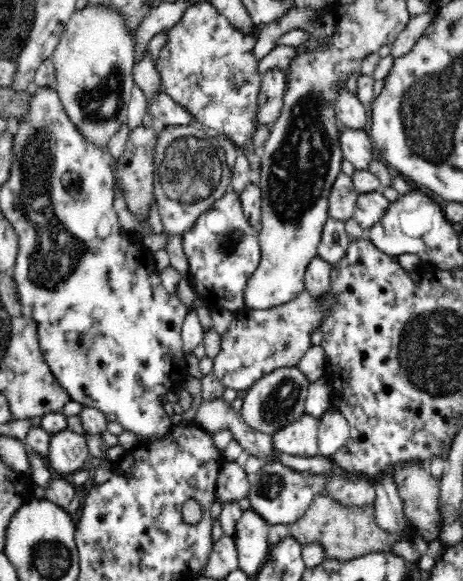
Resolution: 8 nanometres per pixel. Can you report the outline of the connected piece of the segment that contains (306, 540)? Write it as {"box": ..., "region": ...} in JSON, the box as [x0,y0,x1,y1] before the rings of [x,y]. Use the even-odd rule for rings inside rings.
{"box":[288,493,413,562],"region":[[[327,493],[316,496],[312,505],[306,510],[306,513],[296,523],[288,526],[288,533],[294,536],[302,545],[319,544],[323,549],[322,559],[338,560],[340,562],[350,561],[351,559],[359,558],[366,555],[368,552],[393,552],[393,546],[411,535],[413,528],[408,528],[410,525],[406,525],[406,531],[398,531],[398,533],[390,533],[385,529],[382,529],[381,525],[375,518],[375,509],[373,503],[368,503],[364,507],[358,507],[357,505],[342,505],[337,502],[337,499],[330,497]]]}

